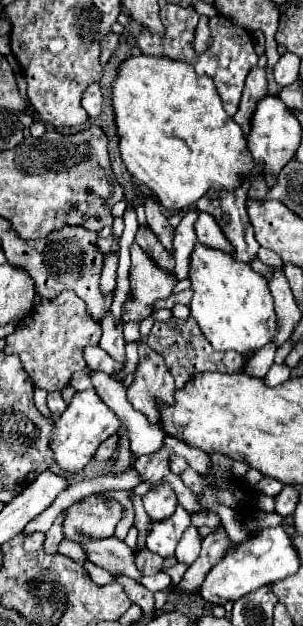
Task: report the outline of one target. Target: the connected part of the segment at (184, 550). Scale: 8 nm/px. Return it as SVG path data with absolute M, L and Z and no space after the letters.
M190 525L188 531L184 531L184 535L176 547L176 559L180 563L192 565L196 561L196 557L200 555L200 541L202 541L202 537L198 535L198 527Z

